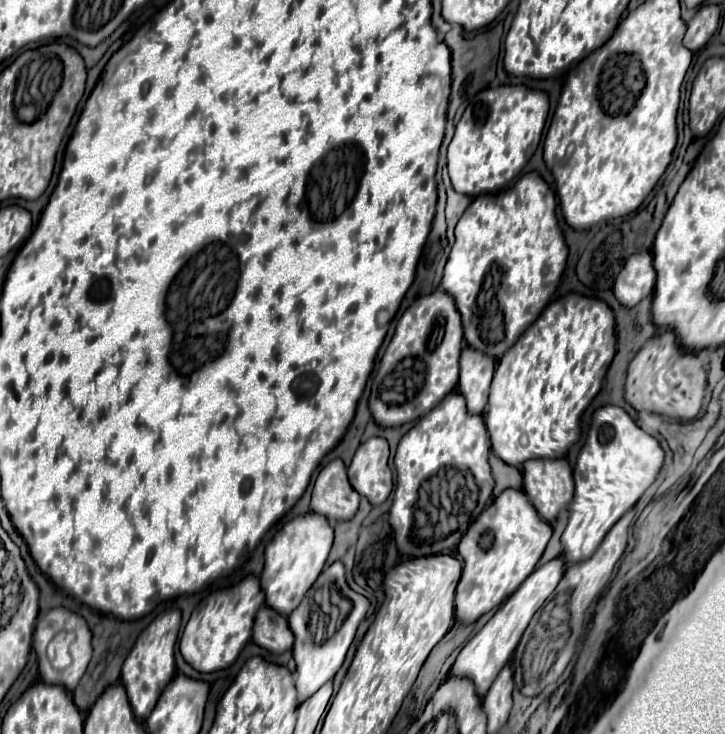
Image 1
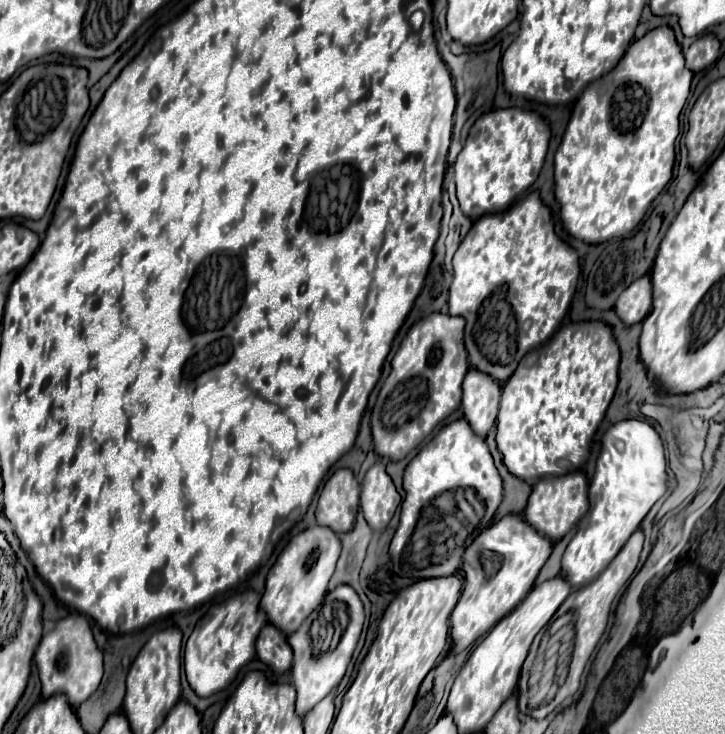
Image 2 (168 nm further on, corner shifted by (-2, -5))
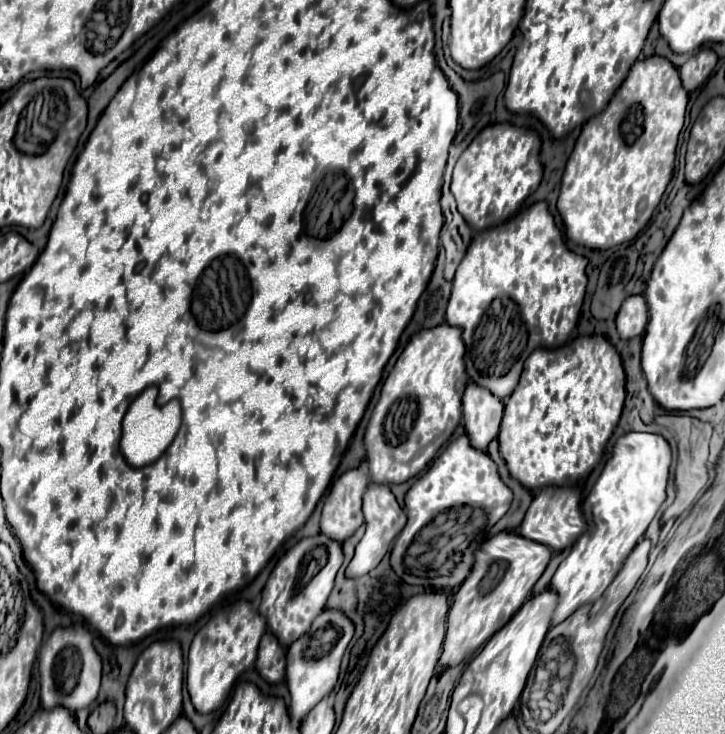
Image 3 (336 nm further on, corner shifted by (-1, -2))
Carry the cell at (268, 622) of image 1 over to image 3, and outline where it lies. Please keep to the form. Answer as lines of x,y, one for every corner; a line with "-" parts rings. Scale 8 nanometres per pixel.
266,631
262,637
262,645
258,649
258,659
256,659
256,671
272,685
280,683
284,679
284,669
286,669
286,651
282,645
278,645
278,639

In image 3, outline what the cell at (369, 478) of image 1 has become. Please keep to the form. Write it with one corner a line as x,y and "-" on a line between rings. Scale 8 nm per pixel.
370,485
366,489
366,495
364,495
364,517
366,517
366,533
364,537
360,539
360,543
356,545
356,555
354,559
350,561
350,565
346,567
346,577
348,579
358,579
358,577
364,577
366,573
370,573
372,569
378,567
378,563
384,559
384,555
388,553
392,541
400,535
400,531
404,529
406,525
406,513
400,509
396,497
392,495
390,489
382,489
382,485

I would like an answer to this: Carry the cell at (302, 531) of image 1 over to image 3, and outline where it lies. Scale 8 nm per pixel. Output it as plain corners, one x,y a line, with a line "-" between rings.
326,535
306,537
296,543
274,567
268,577
268,583
262,591
260,613
268,623
268,629
278,637
282,647
290,647
294,639
302,637
312,621
324,611
326,599
334,587
334,577
344,561
342,545
330,541

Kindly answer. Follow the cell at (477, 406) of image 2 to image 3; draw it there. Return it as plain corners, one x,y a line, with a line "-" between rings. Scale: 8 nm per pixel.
470,383
462,397
462,409
464,429
470,439
470,445
474,449
488,451
488,443
496,439
500,431
500,421
504,415
502,399
494,397
488,389

